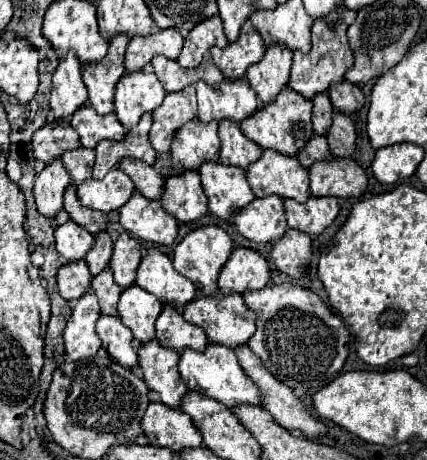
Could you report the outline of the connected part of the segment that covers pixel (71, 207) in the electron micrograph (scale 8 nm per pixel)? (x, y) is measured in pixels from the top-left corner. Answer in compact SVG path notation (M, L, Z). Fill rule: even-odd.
M69 184L69 188L65 190L65 206L63 206L63 208L65 208L67 214L69 214L79 226L83 226L87 232L97 234L99 230L105 230L105 224L107 224L105 214L81 206L81 202L77 200L77 194L75 194L75 184Z

